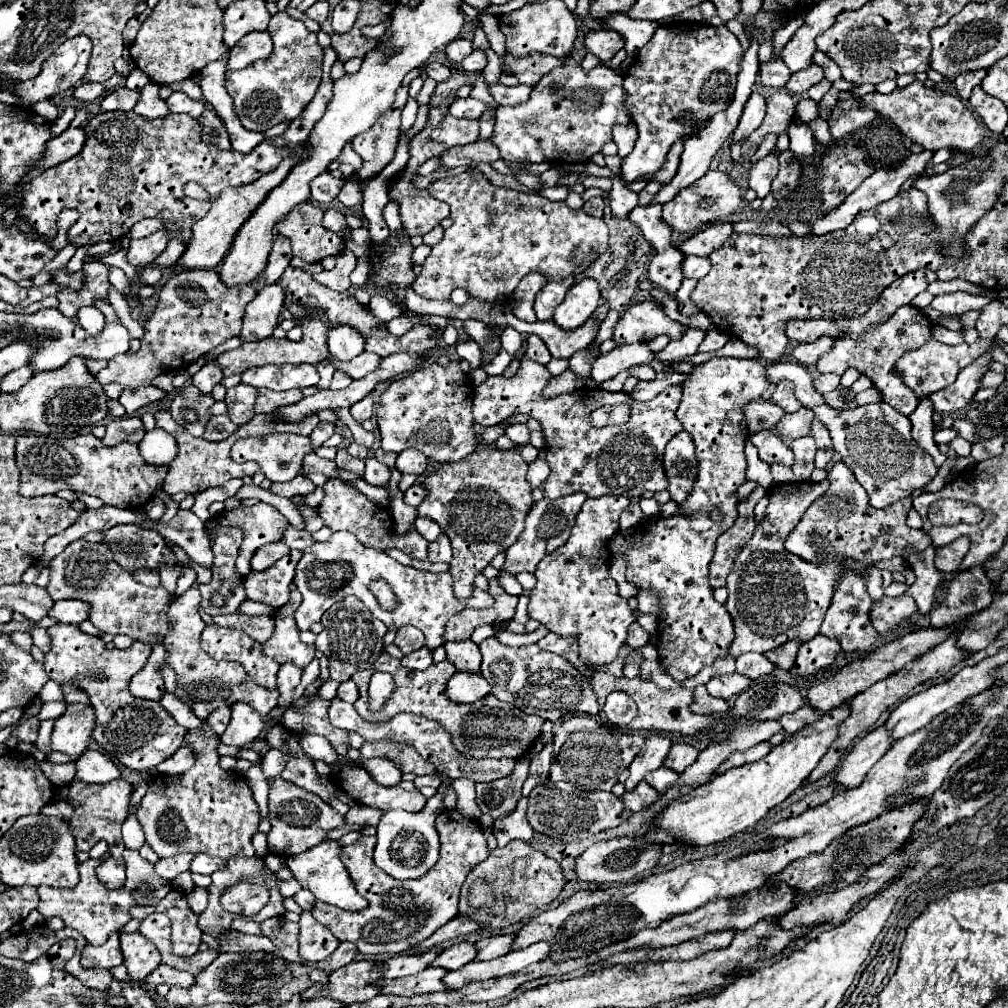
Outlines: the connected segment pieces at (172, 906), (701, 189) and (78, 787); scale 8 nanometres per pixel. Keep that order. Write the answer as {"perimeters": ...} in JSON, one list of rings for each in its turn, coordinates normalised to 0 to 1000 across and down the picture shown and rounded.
{"perimeters":[[[[170,883],[156,899],[136,899],[128,907],[142,913],[150,905],[162,905],[170,911],[170,942],[176,948],[189,948],[197,942],[199,923],[195,919],[195,907],[186,899],[186,891],[178,883]]],[[[703,169],[699,175],[695,175],[695,179],[691,179],[689,183],[682,185],[680,188],[676,188],[666,200],[658,202],[658,218],[676,232],[688,230],[691,226],[697,226],[705,220],[713,220],[713,218],[721,218],[723,214],[735,210],[739,206],[739,198],[737,198],[737,188],[727,183],[719,171],[713,169]]],[[[118,772],[116,776],[106,778],[86,778],[80,774],[68,776],[66,796],[72,800],[72,810],[68,813],[70,823],[76,833],[76,843],[88,845],[98,833],[104,833],[110,839],[120,839],[120,817],[128,808],[128,792],[130,792],[130,778]]]]}

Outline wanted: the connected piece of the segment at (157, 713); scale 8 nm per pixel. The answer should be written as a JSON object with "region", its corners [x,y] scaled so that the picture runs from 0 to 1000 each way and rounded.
{"region":[[[55,619],[47,623],[51,631],[51,647],[45,649],[45,667],[59,679],[74,679],[84,685],[94,704],[94,736],[130,764],[150,764],[172,750],[184,732],[184,722],[158,698],[138,694],[128,688],[128,676],[144,659],[150,641],[132,637],[124,645],[106,645],[98,631],[88,631],[70,619]]]}

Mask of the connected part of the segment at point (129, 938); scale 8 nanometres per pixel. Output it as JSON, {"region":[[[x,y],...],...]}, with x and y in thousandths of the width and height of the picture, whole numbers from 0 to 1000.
{"region":[[[138,925],[120,927],[120,944],[122,958],[132,974],[142,974],[160,956],[156,940]]]}

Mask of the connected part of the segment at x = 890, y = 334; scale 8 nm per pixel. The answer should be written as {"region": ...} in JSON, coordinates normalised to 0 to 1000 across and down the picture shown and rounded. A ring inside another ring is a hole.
{"region":[[[900,302],[900,304],[894,304],[884,315],[880,315],[878,319],[872,319],[870,323],[862,325],[854,333],[832,331],[828,335],[826,345],[822,349],[818,349],[811,357],[809,363],[811,363],[813,369],[826,369],[826,371],[832,371],[832,373],[840,365],[850,365],[856,373],[864,375],[866,383],[874,389],[876,399],[886,403],[890,409],[902,413],[910,405],[912,395],[908,391],[904,391],[904,387],[894,379],[894,375],[890,375],[888,357],[894,355],[894,351],[898,351],[900,347],[914,345],[922,335],[924,335],[924,319],[922,319],[922,315],[912,306]]]}

